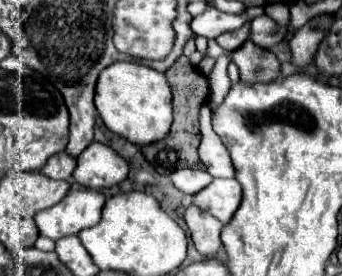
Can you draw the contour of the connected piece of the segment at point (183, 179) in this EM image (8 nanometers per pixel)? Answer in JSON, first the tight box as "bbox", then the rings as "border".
{"bbox":[170,168,212,196],"border":[[[180,168],[170,176],[174,186],[188,196],[204,190],[212,182],[212,176],[206,170],[196,168]]]}

